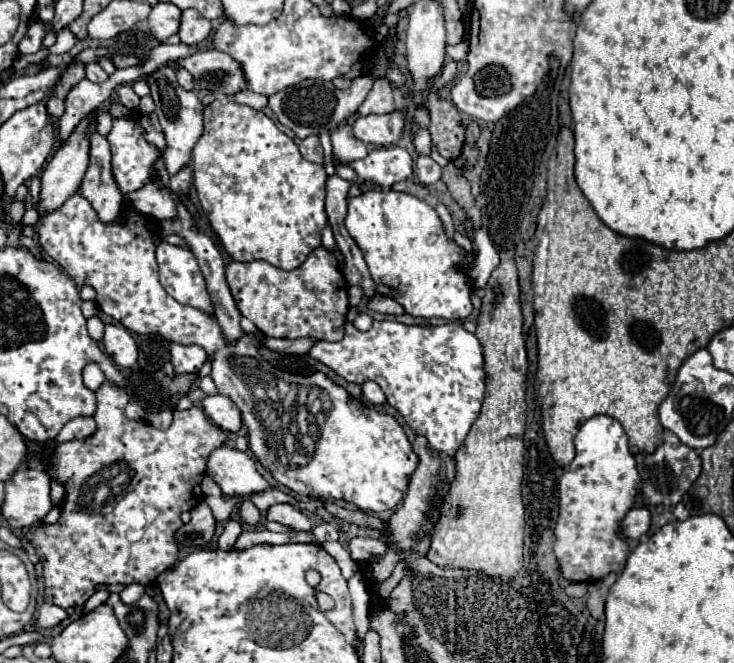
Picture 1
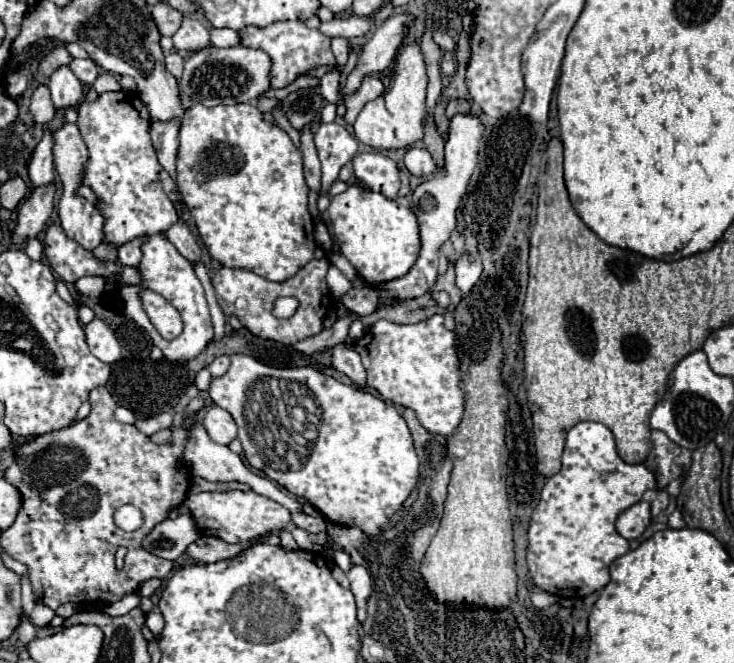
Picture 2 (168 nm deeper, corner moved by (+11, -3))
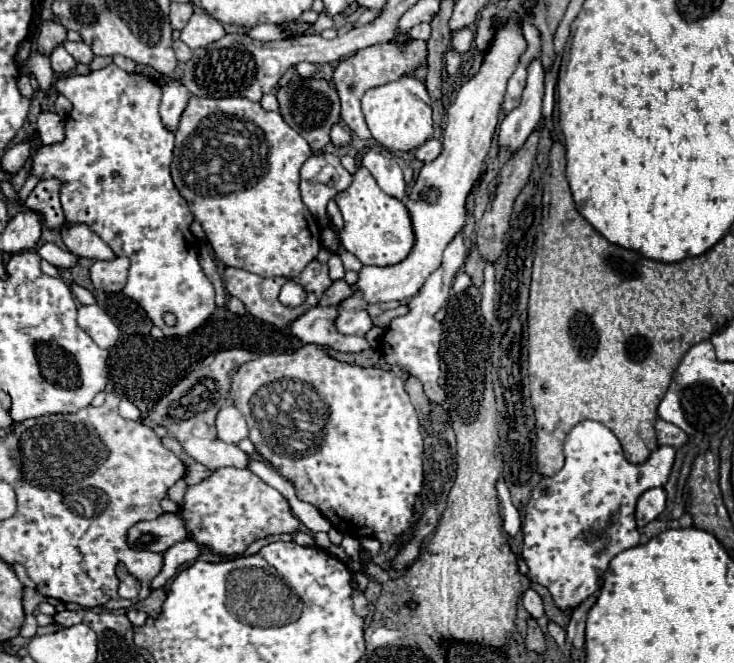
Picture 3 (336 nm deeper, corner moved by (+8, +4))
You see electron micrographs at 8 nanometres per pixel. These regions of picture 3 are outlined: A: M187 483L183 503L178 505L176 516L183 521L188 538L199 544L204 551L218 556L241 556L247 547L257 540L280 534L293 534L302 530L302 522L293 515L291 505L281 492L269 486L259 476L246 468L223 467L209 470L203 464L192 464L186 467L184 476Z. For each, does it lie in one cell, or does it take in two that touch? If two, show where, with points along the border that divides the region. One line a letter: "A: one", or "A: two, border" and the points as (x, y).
A: two, border (212, 471), (196, 483), (187, 485)

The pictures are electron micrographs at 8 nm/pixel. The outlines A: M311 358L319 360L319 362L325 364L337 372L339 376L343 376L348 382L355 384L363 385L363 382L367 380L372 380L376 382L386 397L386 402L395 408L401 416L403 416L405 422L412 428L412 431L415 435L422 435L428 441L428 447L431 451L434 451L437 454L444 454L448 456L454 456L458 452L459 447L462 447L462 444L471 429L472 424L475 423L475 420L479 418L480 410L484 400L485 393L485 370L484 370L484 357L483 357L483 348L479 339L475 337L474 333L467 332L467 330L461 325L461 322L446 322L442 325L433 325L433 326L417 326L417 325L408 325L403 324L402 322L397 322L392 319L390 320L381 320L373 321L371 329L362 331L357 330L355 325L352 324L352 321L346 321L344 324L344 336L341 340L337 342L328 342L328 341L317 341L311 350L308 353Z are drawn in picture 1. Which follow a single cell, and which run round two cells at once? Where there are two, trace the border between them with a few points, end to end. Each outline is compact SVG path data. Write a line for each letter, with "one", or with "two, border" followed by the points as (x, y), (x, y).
A: one

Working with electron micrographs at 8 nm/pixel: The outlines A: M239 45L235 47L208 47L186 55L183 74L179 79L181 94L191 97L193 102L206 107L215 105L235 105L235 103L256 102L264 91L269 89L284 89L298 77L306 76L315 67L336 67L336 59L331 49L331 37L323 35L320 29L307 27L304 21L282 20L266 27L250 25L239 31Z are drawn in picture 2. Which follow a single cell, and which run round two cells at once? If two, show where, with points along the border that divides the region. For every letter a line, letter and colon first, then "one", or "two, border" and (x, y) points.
A: two, border (239, 44), (260, 49), (267, 55), (270, 62), (268, 78), (271, 87)

